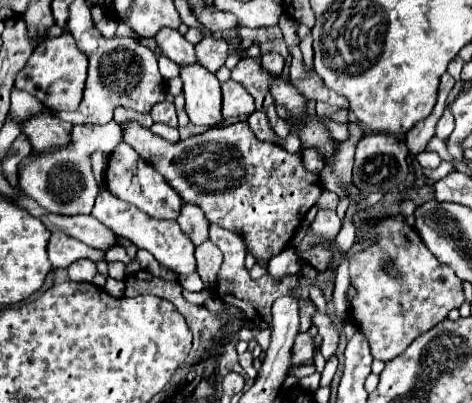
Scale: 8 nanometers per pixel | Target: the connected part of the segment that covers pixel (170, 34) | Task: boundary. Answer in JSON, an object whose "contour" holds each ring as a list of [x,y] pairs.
{"contour":[[[170,28],[160,30],[156,34],[156,44],[158,44],[158,48],[162,50],[164,56],[168,56],[170,60],[174,60],[180,66],[196,62],[194,46],[184,36],[180,36],[176,30],[170,30]]]}

